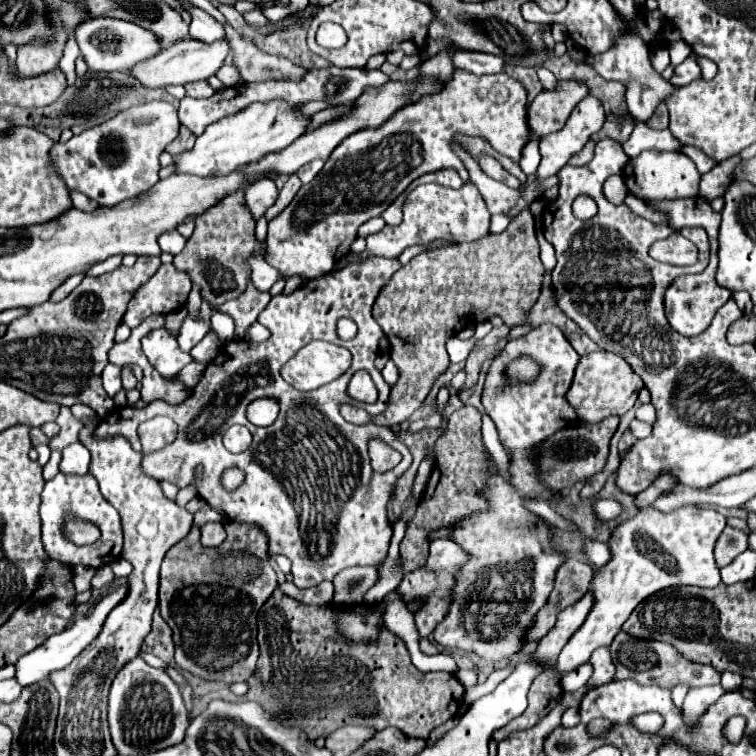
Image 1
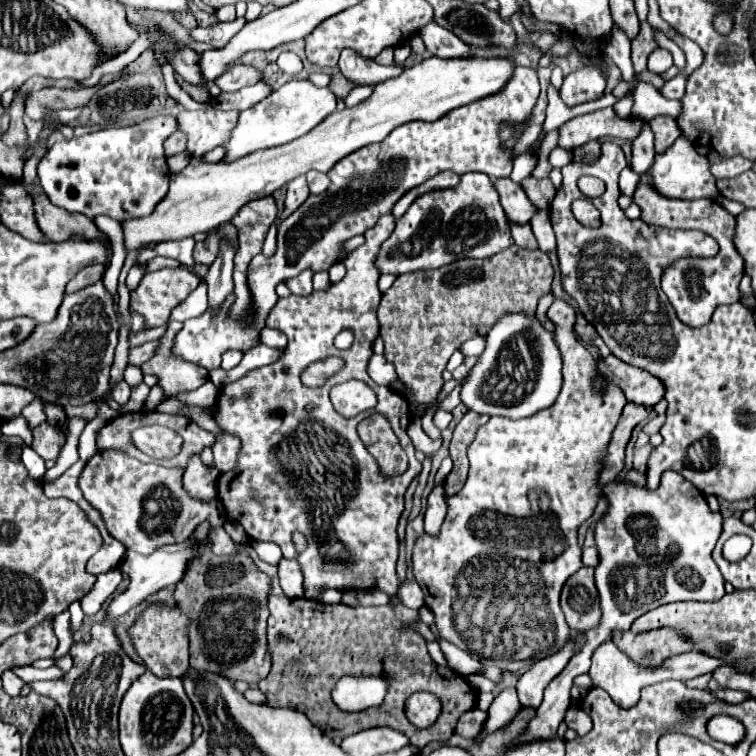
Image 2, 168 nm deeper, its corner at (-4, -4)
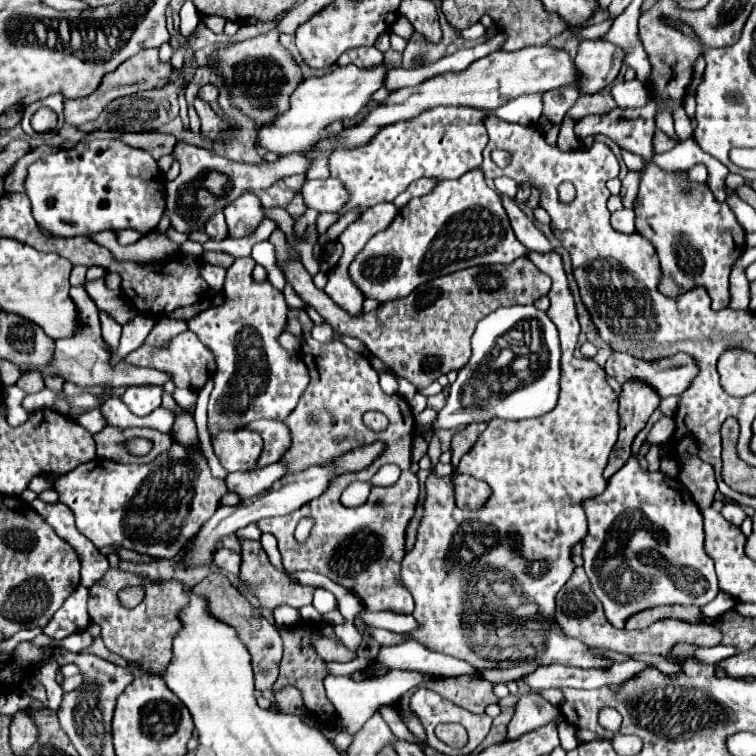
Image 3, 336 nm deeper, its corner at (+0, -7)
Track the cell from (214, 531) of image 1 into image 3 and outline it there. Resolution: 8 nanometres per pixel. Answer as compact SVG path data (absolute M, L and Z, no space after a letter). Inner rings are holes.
M224 547L214 553L214 563L222 571L232 573L232 575L238 575L238 571L240 571L240 555L234 553L234 551L230 551L230 549L224 549Z

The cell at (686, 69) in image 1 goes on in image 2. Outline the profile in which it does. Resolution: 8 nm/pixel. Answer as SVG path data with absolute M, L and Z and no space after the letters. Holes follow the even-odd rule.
M678 72L678 76L674 76L672 80L668 80L668 82L660 88L660 94L664 94L666 98L680 100L680 98L684 96L684 90L686 90L686 74L684 74L684 72Z

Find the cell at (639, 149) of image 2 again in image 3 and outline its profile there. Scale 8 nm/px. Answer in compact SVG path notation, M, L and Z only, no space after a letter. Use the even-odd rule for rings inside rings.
M628 171L628 175L622 181L622 191L620 191L624 207L632 207L638 193L638 183L640 183L640 171Z

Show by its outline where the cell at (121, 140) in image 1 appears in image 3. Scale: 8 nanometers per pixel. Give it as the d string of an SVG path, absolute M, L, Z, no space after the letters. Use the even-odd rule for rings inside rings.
M88 139L70 149L60 149L28 167L26 193L32 203L32 215L48 231L58 237L90 235L104 229L136 229L142 235L150 233L164 213L164 173L156 159L138 147L130 147L120 139Z

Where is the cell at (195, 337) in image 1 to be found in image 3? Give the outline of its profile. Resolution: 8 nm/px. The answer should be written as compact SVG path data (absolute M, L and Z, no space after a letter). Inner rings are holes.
M214 215L210 221L208 221L208 227L204 229L212 241L224 241L228 239L228 225L224 221L224 215Z

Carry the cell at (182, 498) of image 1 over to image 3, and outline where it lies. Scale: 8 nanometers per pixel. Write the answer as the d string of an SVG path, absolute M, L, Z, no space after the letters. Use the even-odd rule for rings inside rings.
M252 421L248 423L246 427L242 429L248 429L248 431L258 431L260 437L263 439L262 453L258 459L258 469L260 467L266 467L266 465L272 465L280 459L280 455L286 451L286 447L290 445L290 433L288 433L288 427L282 423L282 421Z

